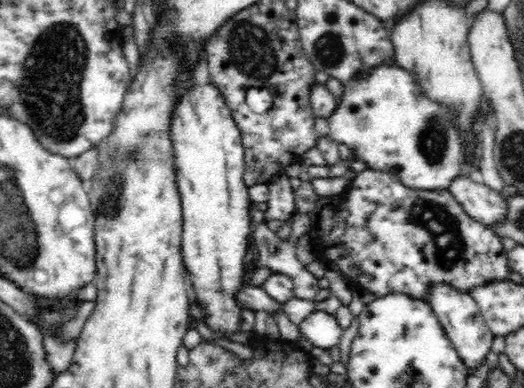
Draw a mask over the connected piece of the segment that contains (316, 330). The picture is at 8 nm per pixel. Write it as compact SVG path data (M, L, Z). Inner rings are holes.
M315 311L300 323L300 333L304 335L316 349L327 351L335 347L342 329L338 326L335 315L327 314L325 311Z

